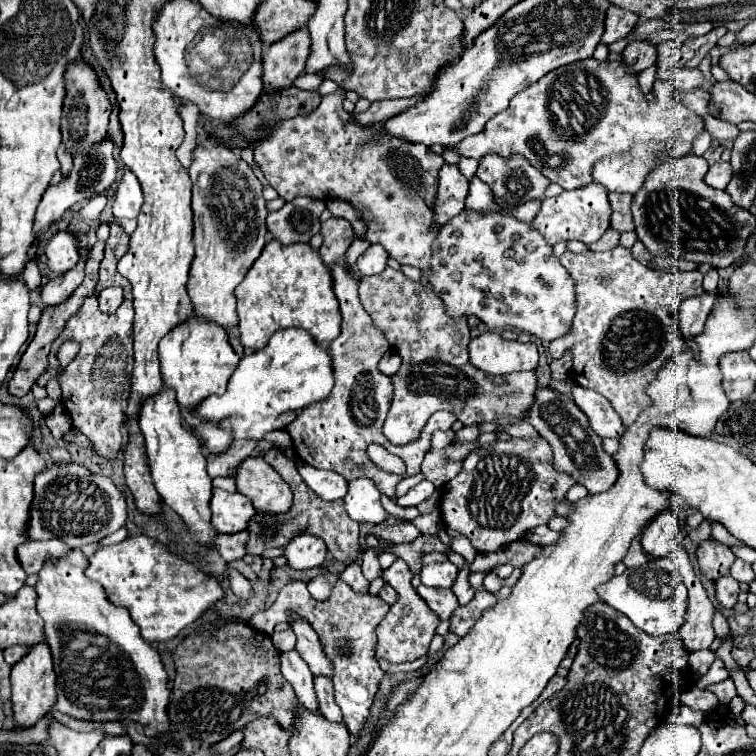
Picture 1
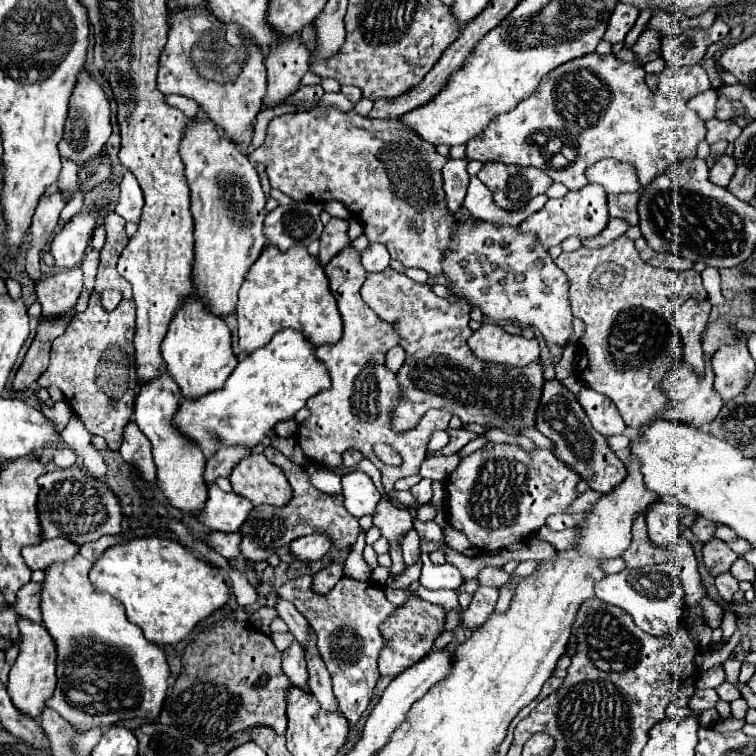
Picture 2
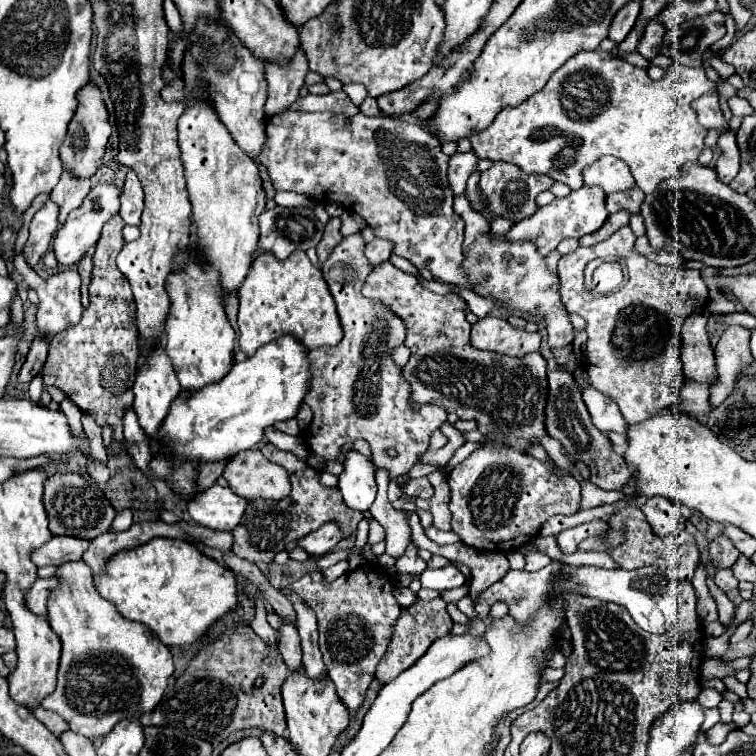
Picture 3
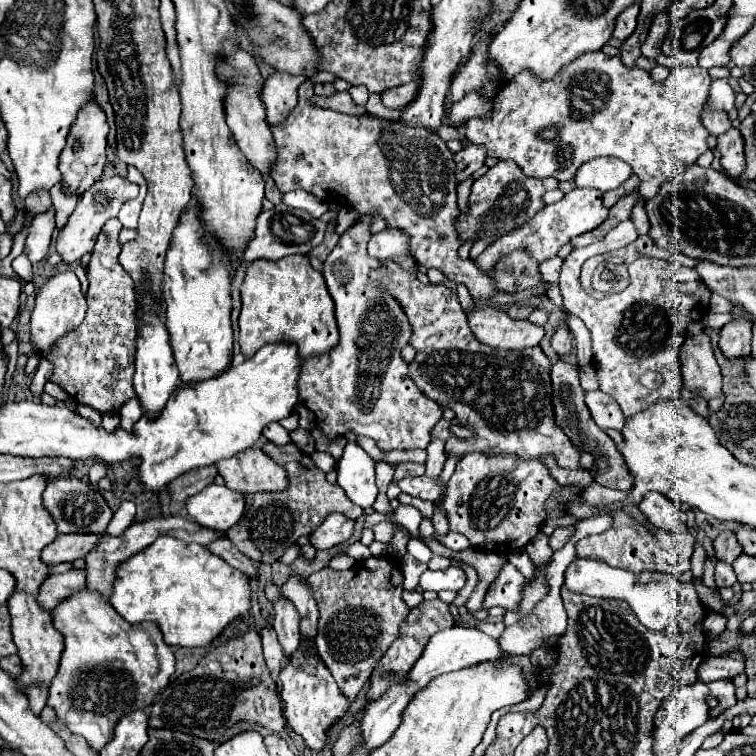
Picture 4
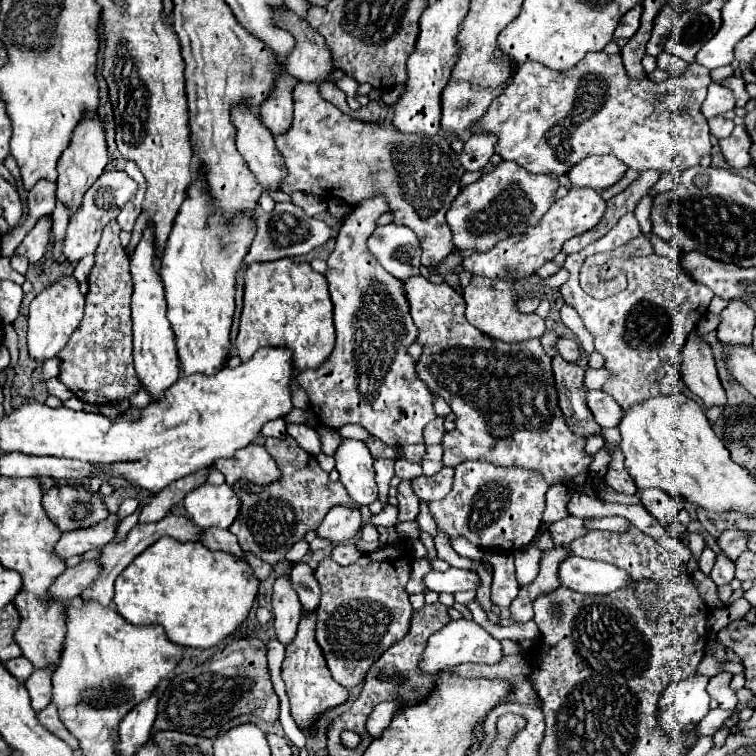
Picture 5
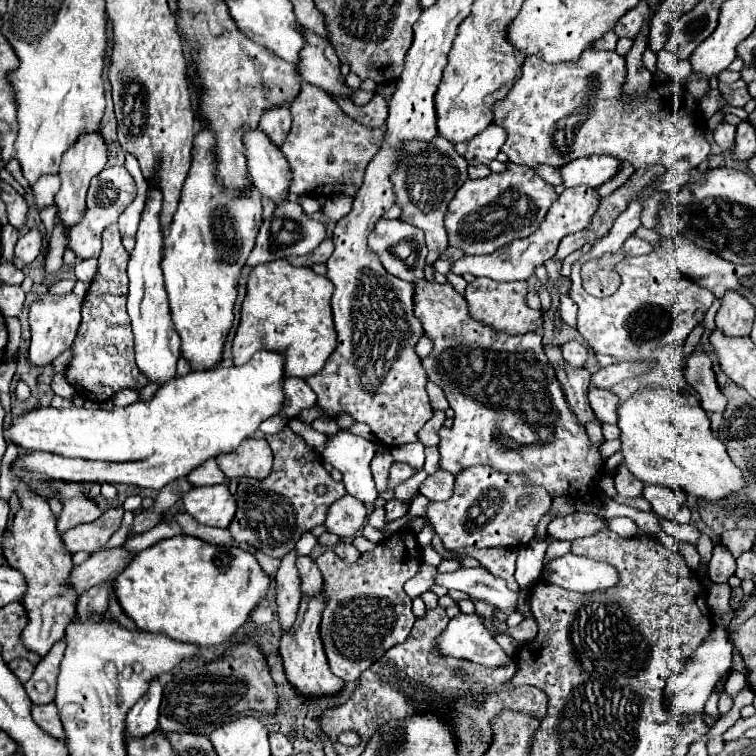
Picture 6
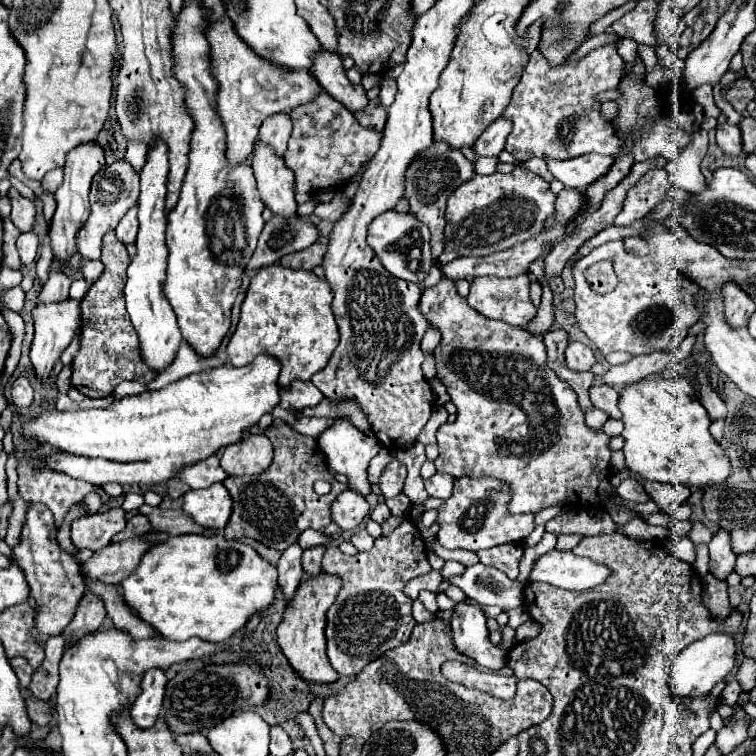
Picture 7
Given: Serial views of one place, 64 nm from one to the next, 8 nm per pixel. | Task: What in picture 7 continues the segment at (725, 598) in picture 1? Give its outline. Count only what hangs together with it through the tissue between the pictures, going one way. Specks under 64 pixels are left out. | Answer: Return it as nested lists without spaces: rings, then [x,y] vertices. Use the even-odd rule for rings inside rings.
[[[718,530],[716,536],[712,536],[710,542],[710,574],[718,580],[726,580],[728,574],[734,572],[736,564],[736,554],[730,548],[728,532]]]

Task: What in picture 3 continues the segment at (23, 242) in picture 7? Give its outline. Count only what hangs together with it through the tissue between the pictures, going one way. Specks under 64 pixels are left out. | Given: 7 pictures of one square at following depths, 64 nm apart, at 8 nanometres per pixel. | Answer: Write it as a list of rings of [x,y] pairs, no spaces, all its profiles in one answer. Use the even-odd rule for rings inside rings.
[[[48,200],[32,218],[30,222],[30,238],[24,244],[24,260],[30,268],[34,268],[44,252],[48,250],[54,234],[58,230],[58,206]]]

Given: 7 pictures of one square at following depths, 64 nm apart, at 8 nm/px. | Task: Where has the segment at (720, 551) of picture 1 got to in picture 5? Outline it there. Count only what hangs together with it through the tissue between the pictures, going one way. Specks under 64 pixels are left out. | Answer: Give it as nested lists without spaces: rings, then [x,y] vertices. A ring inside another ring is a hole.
[[[724,530],[718,536],[718,546],[720,546],[724,556],[728,556],[730,560],[736,560],[746,550],[744,532],[740,532],[740,530]]]

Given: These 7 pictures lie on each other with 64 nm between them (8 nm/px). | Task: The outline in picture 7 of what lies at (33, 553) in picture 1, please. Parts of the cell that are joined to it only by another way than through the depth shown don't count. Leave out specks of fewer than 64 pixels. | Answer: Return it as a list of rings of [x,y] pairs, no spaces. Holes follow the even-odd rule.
[[[110,508],[106,512],[98,512],[84,520],[76,520],[76,524],[72,524],[72,534],[70,534],[72,544],[78,550],[88,548],[92,552],[108,546],[112,542],[112,536],[126,528],[124,514],[126,512],[122,508]]]

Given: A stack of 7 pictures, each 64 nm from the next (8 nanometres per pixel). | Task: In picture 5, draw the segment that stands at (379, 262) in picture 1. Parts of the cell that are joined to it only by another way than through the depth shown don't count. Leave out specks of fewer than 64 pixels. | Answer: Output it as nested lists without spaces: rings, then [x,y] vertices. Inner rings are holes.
[[[386,224],[378,226],[368,240],[368,250],[396,278],[406,280],[420,274],[420,244],[410,228]]]

